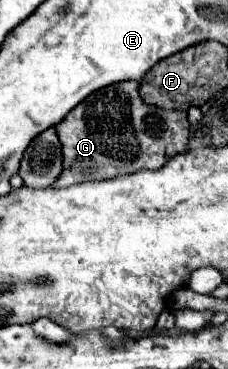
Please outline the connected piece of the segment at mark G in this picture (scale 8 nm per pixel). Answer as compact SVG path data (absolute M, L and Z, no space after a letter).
M122 81L94 91L86 101L76 105L58 125L58 139L62 141L62 173L52 187L66 187L82 181L102 181L104 177L118 177L122 173L130 175L142 169L160 169L170 157L188 151L190 125L186 113L164 111L144 105L138 95L138 81Z

